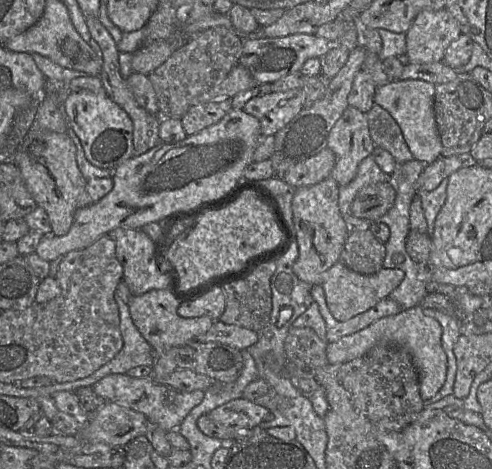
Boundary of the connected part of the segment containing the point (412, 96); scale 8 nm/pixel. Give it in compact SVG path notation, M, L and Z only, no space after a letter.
M392 80L376 88L374 104L387 110L401 128L413 157L429 165L441 157L442 142L438 133L435 114L435 84L423 80Z

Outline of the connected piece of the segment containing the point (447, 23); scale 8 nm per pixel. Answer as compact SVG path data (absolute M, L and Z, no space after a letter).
M422 10L406 34L409 63L442 62L446 49L462 34L454 16L447 10Z

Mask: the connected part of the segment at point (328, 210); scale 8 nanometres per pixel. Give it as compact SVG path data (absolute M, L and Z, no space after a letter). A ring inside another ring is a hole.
M329 176L317 184L295 189L292 210L298 257L293 264L293 272L304 282L322 285L324 273L340 260L351 231L339 209L339 184Z

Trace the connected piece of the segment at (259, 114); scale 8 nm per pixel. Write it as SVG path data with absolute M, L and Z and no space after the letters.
M302 88L285 92L271 92L250 99L243 110L256 117L261 124L261 135L275 135L283 129L304 107L305 93Z

